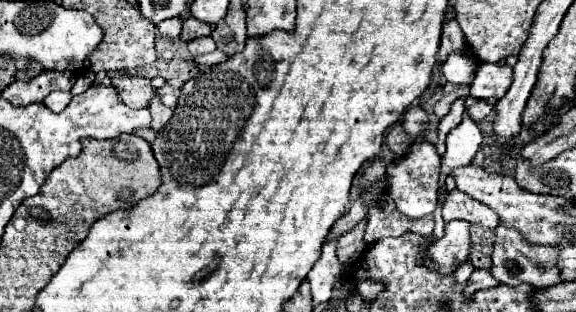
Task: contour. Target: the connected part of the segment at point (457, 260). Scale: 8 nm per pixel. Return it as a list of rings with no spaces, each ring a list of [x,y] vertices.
[[[452,220],[444,228],[444,236],[436,240],[426,252],[426,266],[442,276],[452,274],[468,258],[470,250],[470,224]]]

